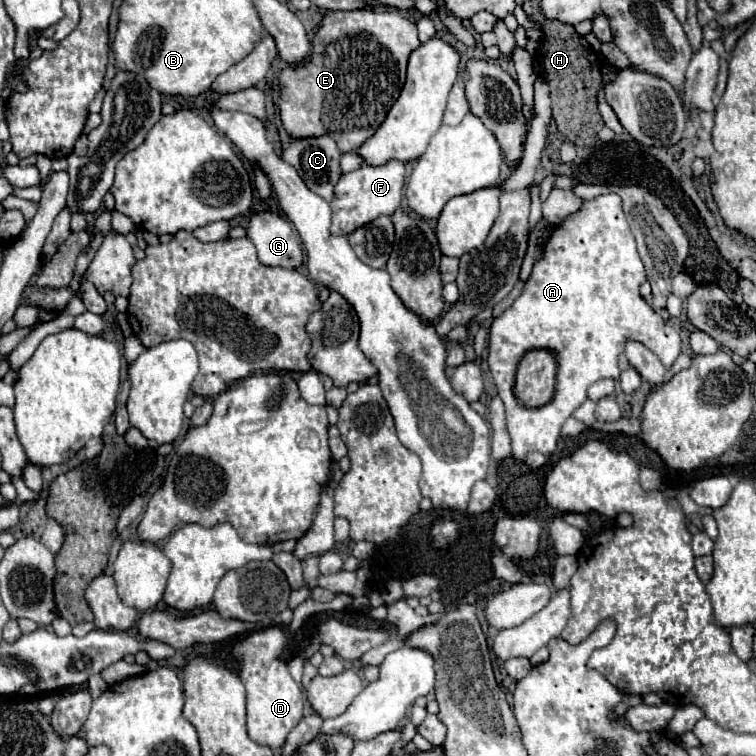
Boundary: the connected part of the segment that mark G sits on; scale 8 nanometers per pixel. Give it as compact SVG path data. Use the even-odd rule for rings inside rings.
M263 211L251 215L247 237L257 247L259 261L267 267L297 269L303 261L299 235L280 214Z

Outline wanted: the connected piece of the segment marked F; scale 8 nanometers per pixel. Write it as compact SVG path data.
M387 161L385 165L363 165L357 171L345 173L335 185L335 199L331 201L333 209L333 225L331 231L335 235L349 235L365 223L371 223L379 215L393 215L401 205L405 183L405 163L403 161Z

